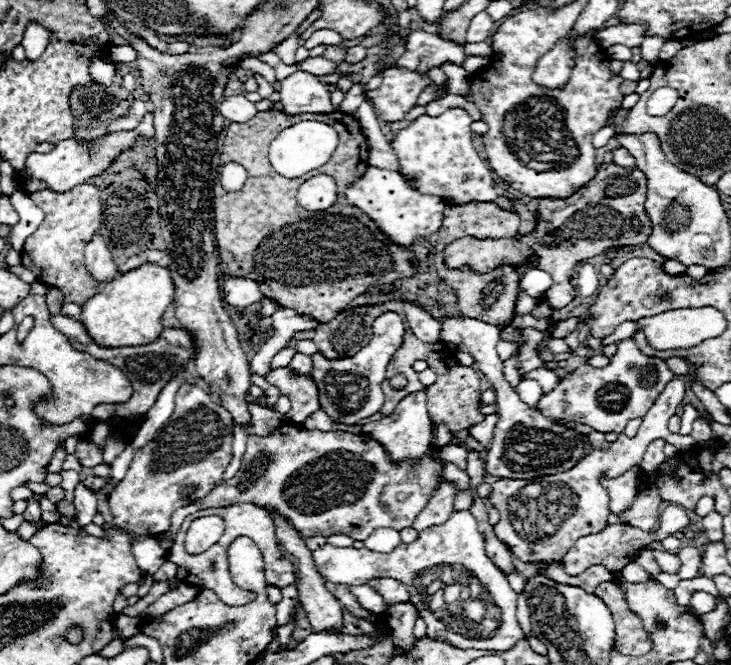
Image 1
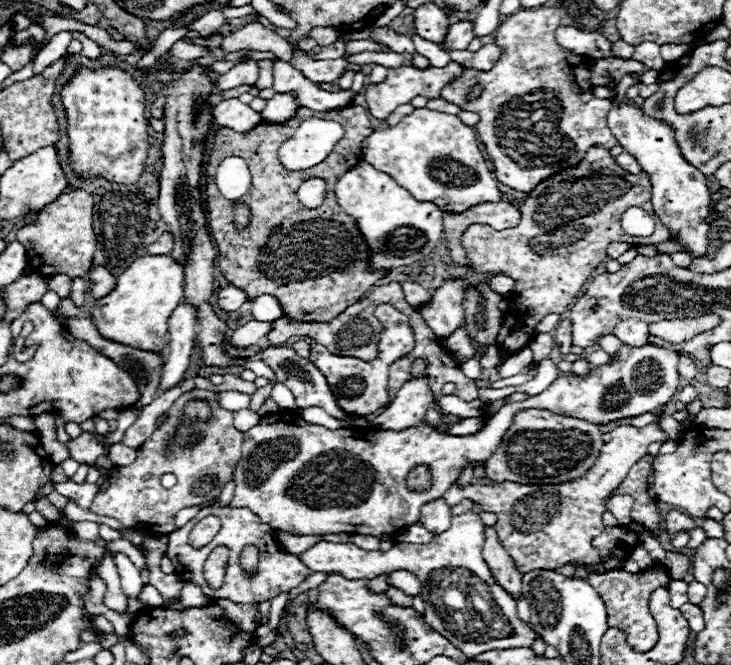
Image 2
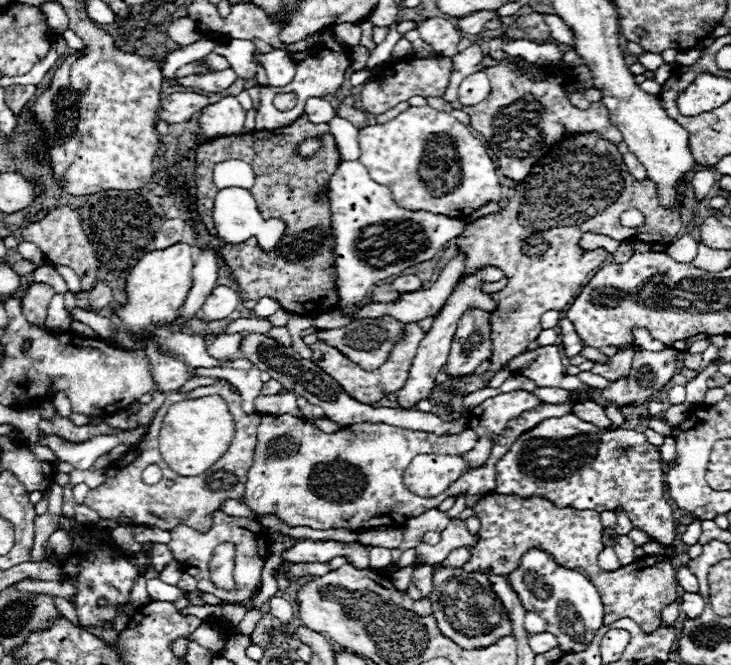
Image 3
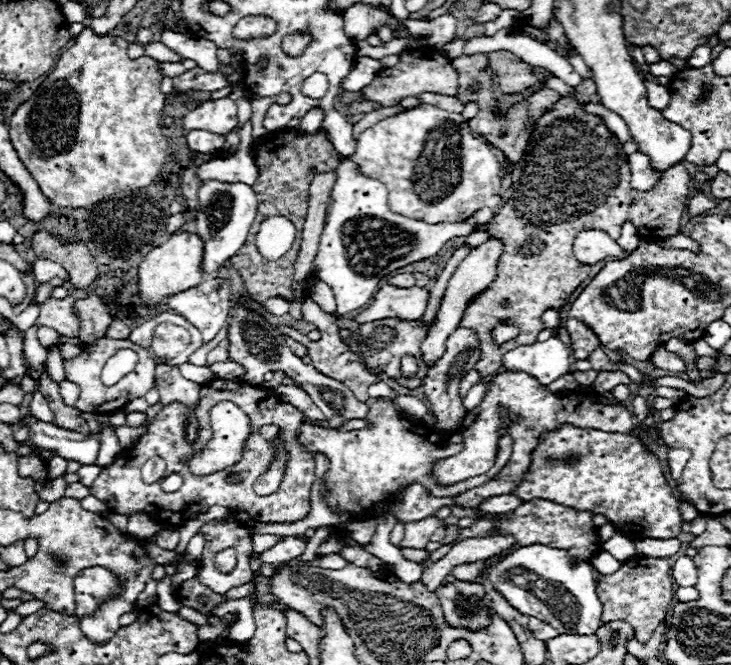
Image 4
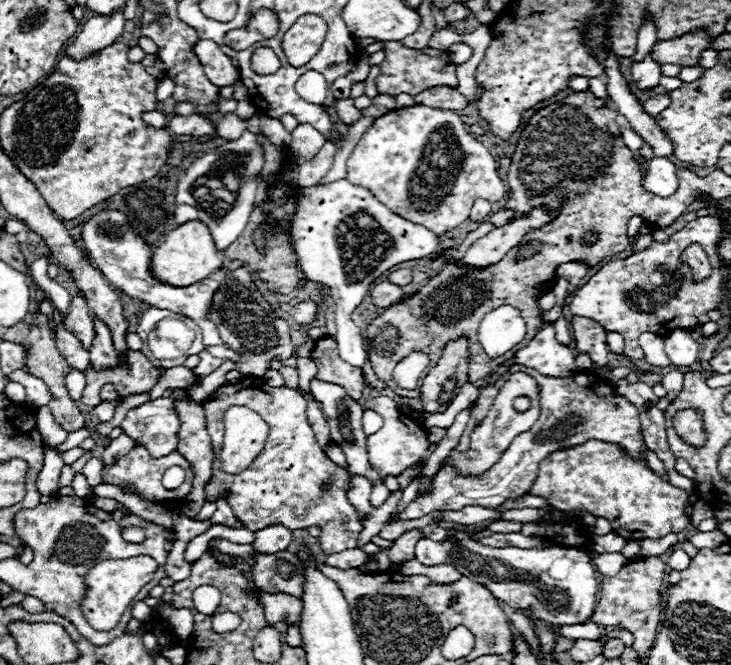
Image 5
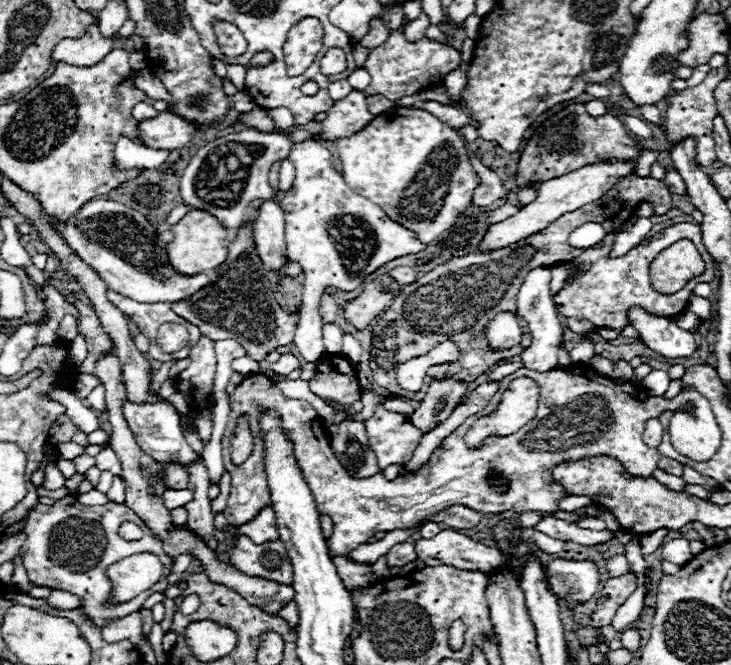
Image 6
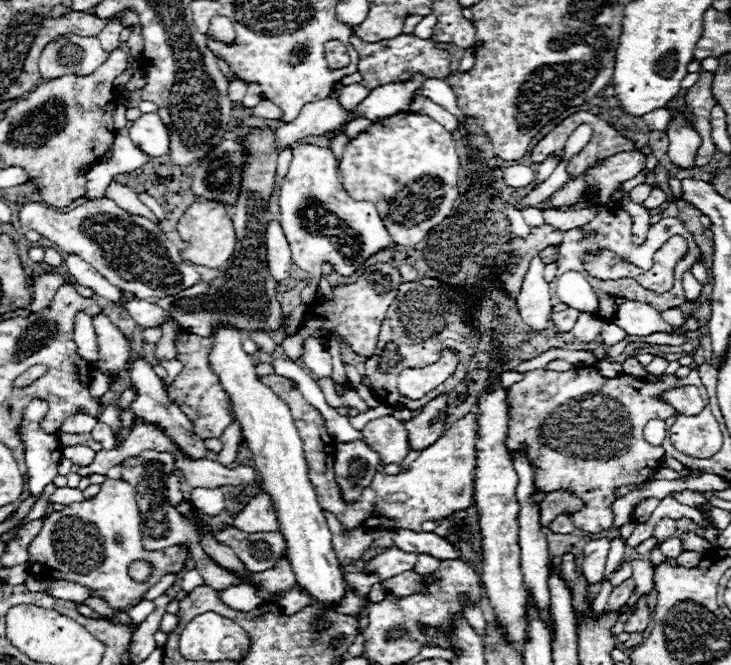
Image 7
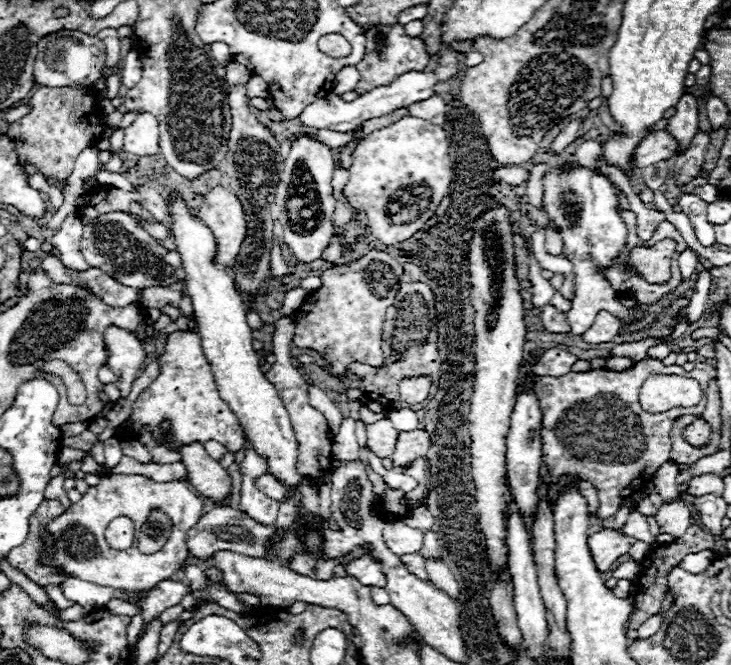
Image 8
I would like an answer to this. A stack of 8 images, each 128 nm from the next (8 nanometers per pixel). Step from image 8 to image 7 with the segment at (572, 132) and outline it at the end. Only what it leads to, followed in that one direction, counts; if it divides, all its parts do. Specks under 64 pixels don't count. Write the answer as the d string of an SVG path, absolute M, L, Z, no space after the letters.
M548 156L548 160L540 162L540 164L538 164L538 184L544 182L544 180L554 172L556 166L558 166L558 158L556 158L556 156Z

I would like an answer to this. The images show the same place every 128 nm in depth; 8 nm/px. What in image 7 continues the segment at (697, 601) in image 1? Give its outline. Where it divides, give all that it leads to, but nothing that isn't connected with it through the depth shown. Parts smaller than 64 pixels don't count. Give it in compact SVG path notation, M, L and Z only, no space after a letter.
M668 538L660 544L660 550L668 556L668 558L678 558L684 550L682 550L682 540L680 538Z

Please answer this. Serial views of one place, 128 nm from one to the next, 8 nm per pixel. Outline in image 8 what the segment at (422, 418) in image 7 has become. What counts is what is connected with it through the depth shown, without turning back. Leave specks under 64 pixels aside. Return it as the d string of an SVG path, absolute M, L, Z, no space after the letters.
M414 430L414 432L400 432L398 442L392 454L394 468L408 468L414 460L424 458L430 448L430 436L424 430Z

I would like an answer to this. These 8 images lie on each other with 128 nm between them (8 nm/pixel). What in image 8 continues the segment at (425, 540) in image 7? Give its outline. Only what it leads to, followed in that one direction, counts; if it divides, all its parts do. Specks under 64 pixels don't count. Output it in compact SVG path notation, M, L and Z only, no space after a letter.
M400 520L384 522L383 539L396 555L412 554L422 548L422 530L410 528Z

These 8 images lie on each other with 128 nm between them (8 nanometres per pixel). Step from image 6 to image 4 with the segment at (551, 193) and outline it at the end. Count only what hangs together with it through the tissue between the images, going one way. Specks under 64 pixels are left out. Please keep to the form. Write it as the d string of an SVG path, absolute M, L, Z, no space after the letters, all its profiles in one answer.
M490 238L486 240L484 244L480 244L478 248L474 248L462 262L460 266L456 268L456 272L452 274L452 278L448 280L448 288L446 288L446 294L444 294L444 300L440 304L440 310L438 310L438 316L436 316L436 324L432 326L432 330L428 332L428 338L422 342L422 354L424 354L424 360L428 366L432 366L444 352L444 342L446 338L458 328L458 322L462 318L462 312L468 304L470 298L474 298L476 294L480 294L496 276L496 264L500 260L500 254L502 254L502 242L498 238Z

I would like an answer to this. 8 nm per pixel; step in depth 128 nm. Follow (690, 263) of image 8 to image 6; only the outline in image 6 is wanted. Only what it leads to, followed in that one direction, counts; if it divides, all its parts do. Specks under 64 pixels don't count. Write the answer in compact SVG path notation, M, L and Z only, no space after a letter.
M692 292L690 300L688 300L688 310L694 312L696 316L700 316L700 318L708 318L710 316L710 302Z

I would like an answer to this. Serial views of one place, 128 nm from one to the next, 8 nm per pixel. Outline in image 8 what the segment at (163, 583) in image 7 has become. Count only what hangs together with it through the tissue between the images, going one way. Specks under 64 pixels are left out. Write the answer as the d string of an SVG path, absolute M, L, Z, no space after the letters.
M70 576L70 580L62 582L62 588L64 588L66 598L78 602L88 612L96 610L96 608L102 608L102 604L106 604L110 598L122 598L126 602L132 602L120 590L106 588L106 586L96 586L92 582L84 582L84 580L78 580L78 578L72 578L72 576Z

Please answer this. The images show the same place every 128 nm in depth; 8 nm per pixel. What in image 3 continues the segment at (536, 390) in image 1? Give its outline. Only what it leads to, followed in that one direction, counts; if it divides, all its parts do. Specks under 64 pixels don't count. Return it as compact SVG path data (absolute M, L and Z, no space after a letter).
M540 346L532 352L522 352L520 356L514 356L506 370L526 376L534 380L540 388L558 386L564 390L588 390L578 378L564 378L564 364L562 364L562 352L558 346Z

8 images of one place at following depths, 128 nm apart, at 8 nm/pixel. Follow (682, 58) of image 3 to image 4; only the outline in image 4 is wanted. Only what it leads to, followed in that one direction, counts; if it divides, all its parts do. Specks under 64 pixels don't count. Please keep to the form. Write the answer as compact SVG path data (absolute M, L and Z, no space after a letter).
M698 46L698 48L692 52L692 56L686 60L688 66L690 66L690 68L702 68L702 66L710 64L710 62L712 62L710 52L712 52L712 48L708 48L708 46Z

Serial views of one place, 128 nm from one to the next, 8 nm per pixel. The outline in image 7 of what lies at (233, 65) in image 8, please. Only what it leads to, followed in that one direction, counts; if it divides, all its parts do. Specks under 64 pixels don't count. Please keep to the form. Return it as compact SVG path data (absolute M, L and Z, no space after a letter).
M240 78L230 80L228 82L228 96L230 96L230 100L232 102L240 102L244 98L244 94L246 94L246 88L248 88L248 84L244 84L244 80L240 80Z

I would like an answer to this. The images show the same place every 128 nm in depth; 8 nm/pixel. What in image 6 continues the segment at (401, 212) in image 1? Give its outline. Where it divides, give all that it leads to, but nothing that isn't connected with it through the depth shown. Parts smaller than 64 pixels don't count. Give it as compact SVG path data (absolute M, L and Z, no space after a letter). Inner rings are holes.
M298 142L288 158L296 166L296 178L292 188L284 192L284 198L278 204L286 220L288 260L298 262L304 272L304 300L300 306L294 343L299 348L306 348L303 358L317 366L326 355L322 318L318 314L322 290L328 286L346 292L356 290L364 278L384 262L420 252L426 248L426 244L418 242L414 232L390 220L378 204L354 194L346 186L342 174L336 170L332 152L324 148L322 142ZM344 336L344 344L342 344L342 356L346 358L346 360L350 360L352 364L356 364L358 360L360 360L360 354L362 354L362 350L360 350L360 342L354 338L354 336Z

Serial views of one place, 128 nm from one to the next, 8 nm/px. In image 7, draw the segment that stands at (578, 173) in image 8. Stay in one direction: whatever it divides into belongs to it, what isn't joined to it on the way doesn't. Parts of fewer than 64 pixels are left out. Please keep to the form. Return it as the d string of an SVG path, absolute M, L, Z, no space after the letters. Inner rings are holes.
M628 301L621 304L612 322L620 326L620 328L624 328L626 334L634 336L650 336L654 332L674 332L674 328L668 322L662 320L662 316L660 316L658 310L654 310L649 304L645 304L643 309L641 302L635 301ZM580 312L578 322L572 328L572 334L582 342L592 342L600 334L600 320L594 314Z

